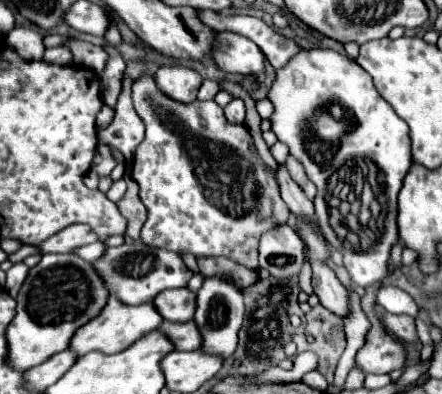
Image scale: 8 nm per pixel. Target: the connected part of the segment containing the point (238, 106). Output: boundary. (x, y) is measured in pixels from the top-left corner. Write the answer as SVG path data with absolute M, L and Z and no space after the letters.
M232 98L232 102L224 108L224 114L230 122L244 122L244 102L240 98Z

